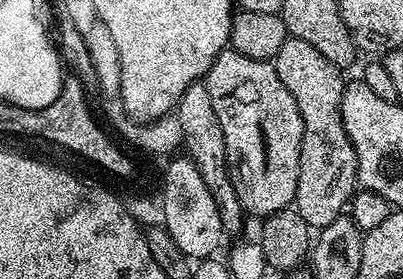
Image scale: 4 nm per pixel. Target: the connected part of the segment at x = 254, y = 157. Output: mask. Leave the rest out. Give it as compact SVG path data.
M225 49L208 70L206 86L214 101L214 113L218 113L218 121L224 130L224 144L238 180L236 194L240 196L245 212L249 216L267 217L283 207L292 207L300 172L302 117L298 113L298 105L294 105L294 97L290 97L290 89L282 85L275 66L269 60L242 57L242 53Z

